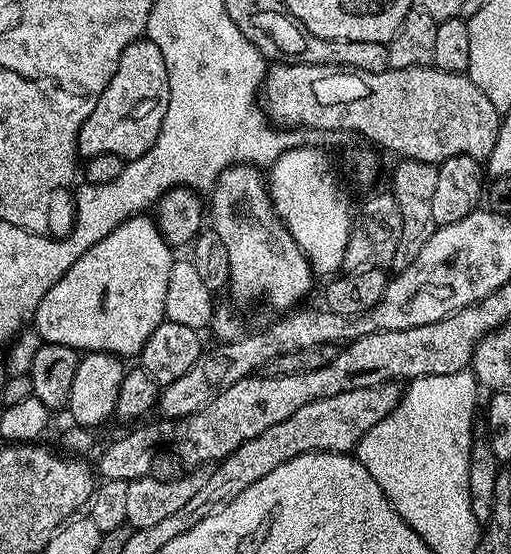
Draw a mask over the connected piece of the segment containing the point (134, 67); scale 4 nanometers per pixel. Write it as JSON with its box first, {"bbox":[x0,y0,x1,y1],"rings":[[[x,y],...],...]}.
{"bbox":[79,39,169,159],"rings":[[[148,39],[128,43],[108,87],[104,87],[104,95],[100,95],[92,115],[80,127],[79,154],[86,159],[101,153],[115,153],[123,159],[144,155],[160,135],[164,115],[168,115],[169,98],[168,67],[160,47]]]}

